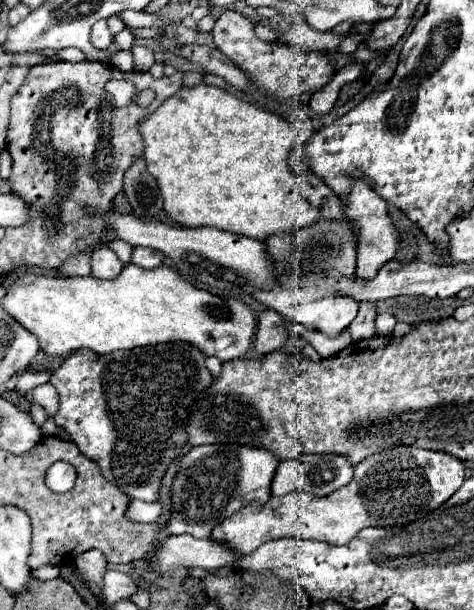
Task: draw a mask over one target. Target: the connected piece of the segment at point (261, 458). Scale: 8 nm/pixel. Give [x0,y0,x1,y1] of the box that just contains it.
[164,444,278,538]

